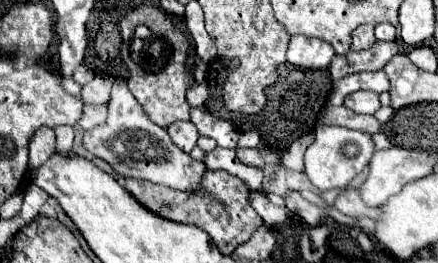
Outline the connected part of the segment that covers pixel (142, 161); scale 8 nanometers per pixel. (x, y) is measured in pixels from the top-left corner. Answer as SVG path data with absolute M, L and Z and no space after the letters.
M116 79L112 87L112 97L108 105L108 121L96 129L86 131L84 147L96 157L104 159L112 165L112 169L122 177L138 177L158 185L166 185L186 193L200 193L202 173L206 173L206 165L202 161L194 161L190 155L182 153L182 149L174 147L170 135L164 127L154 125L134 95L126 89L124 79Z

